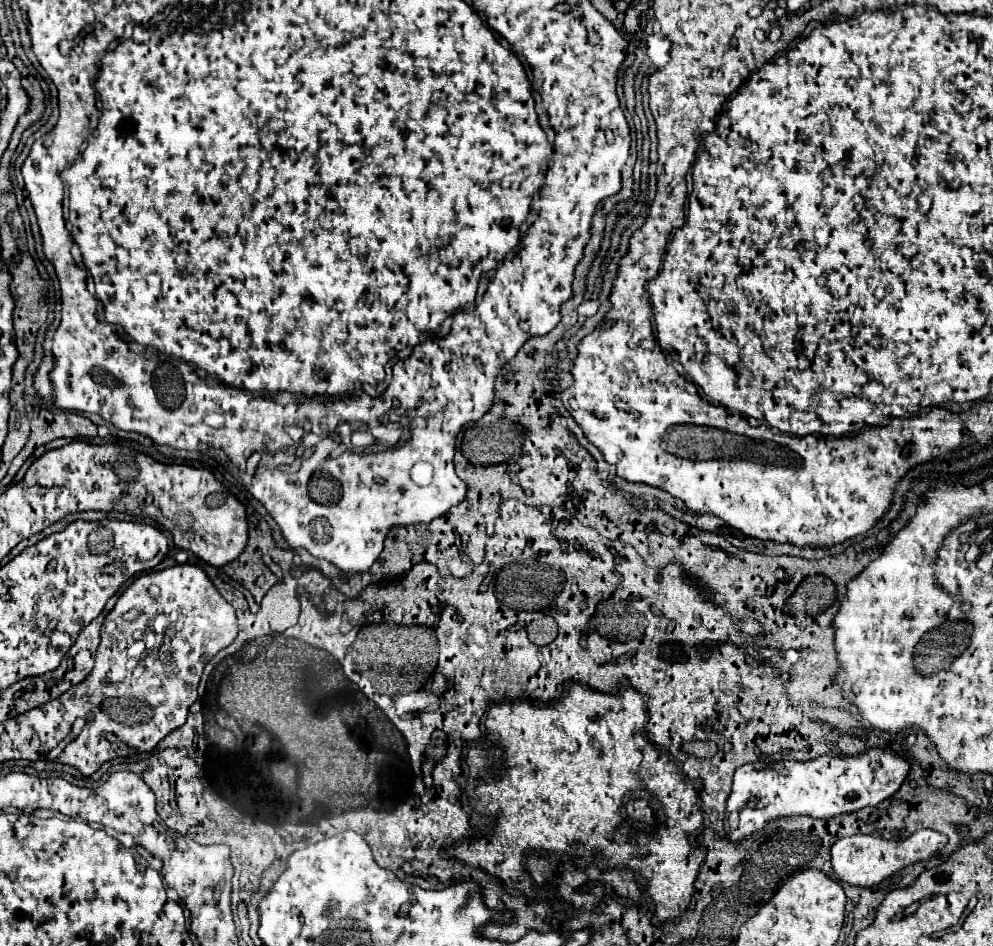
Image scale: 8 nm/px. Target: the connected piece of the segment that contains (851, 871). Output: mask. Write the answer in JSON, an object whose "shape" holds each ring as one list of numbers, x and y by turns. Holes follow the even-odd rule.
{"shape":[[920,830,913,834,913,837,919,837,921,841,911,841,911,837,907,839,881,839,881,837,873,837,873,835,853,835,853,837,843,837,839,841,833,843,831,847,831,865,835,875,839,877,839,881,849,883,853,887,875,887,881,881,885,881,887,877,891,877,893,873,897,873,903,867,915,865,919,861,927,861,929,857,933,857,937,851,941,851,947,845,947,837,932,830],[927,834,927,841,923,841,922,836]]}

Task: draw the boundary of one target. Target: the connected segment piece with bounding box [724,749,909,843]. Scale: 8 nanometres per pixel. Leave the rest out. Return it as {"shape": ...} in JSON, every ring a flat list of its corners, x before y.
{"shape":[[871,749,857,757,823,755,823,757,817,757,811,761,773,761,773,763,755,761,755,763,747,763,735,771,733,789,727,799,725,824,727,825,727,818,732,812,739,813,739,827,730,831,729,839,733,843,741,843,741,839,761,831,761,827,765,827,769,821,781,819,781,817,809,815,813,819,833,819,837,815,853,813,853,811,865,809,865,807,875,807,883,799,891,797,901,787,907,773,909,773,909,763,905,763,903,757,895,755,889,749,885,749,885,751]]}

